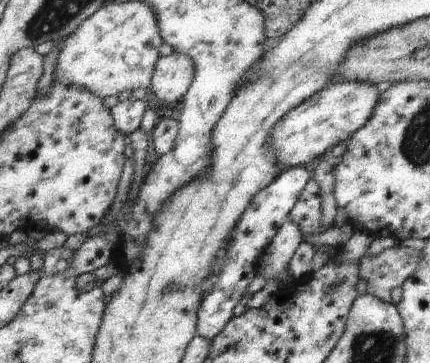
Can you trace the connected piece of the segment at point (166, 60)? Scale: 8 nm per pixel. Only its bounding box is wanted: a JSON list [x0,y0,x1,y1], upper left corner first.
[150,51,195,103]

